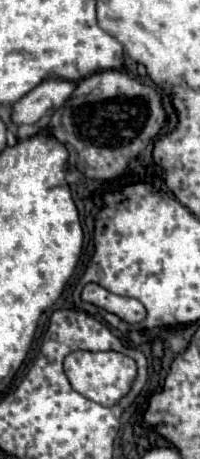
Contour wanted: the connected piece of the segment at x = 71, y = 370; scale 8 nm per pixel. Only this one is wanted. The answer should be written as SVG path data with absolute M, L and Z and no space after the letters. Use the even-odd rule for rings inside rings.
M77 350L65 358L65 372L71 382L71 386L83 394L85 398L99 402L103 406L115 406L125 396L137 376L137 364L133 358L121 354L121 352L89 352L89 350Z

